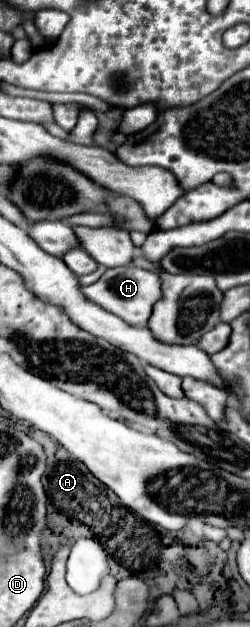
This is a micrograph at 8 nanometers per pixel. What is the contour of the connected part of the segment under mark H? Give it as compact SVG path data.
M134 263L126 265L126 267L114 267L114 269L106 269L106 273L92 285L82 287L82 293L98 303L100 307L108 309L110 313L118 315L120 319L124 319L128 325L136 325L136 327L148 327L148 319L152 315L152 307L156 305L156 301L162 299L162 289L160 289L160 277L154 271L136 267Z

